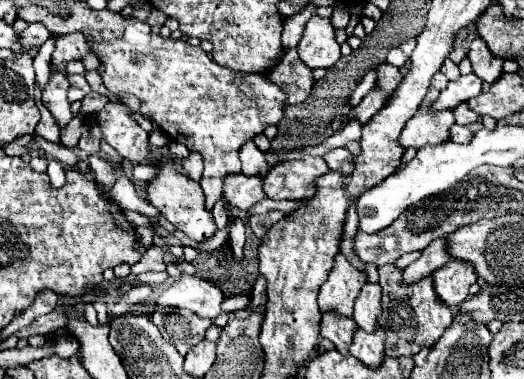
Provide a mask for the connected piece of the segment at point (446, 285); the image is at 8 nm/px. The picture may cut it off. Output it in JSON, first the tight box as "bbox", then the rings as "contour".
{"bbox":[432,260,476,306],"contour":[[[450,260],[432,274],[436,296],[448,306],[460,306],[468,298],[468,288],[476,282],[476,272],[462,260]]]}

